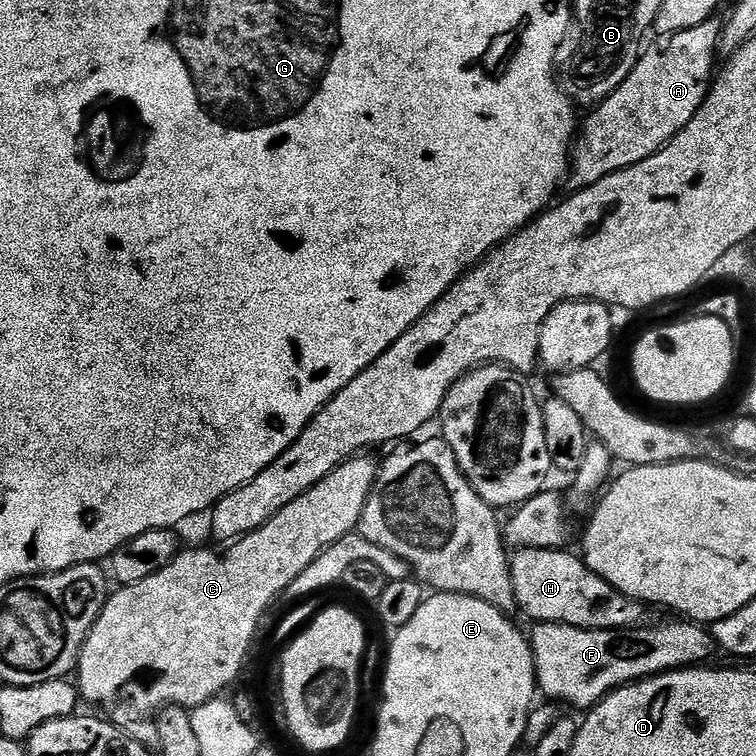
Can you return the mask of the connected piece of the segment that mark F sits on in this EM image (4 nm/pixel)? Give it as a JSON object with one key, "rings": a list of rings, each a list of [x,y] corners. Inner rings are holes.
{"rings":[[[672,618],[665,624],[645,623],[634,628],[590,630],[569,624],[537,623],[530,632],[536,663],[536,683],[549,701],[565,700],[576,708],[591,709],[623,684],[633,684],[661,672],[703,665],[712,656],[717,641],[705,625],[687,618]]]}

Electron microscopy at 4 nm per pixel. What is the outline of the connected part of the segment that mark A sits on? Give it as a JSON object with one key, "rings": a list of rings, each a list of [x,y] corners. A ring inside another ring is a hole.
{"rings":[[[713,18],[673,36],[656,38],[641,51],[626,82],[595,105],[579,125],[574,140],[574,171],[570,176],[577,189],[594,186],[594,182],[650,158],[698,114],[718,68],[723,29],[724,20]]]}

